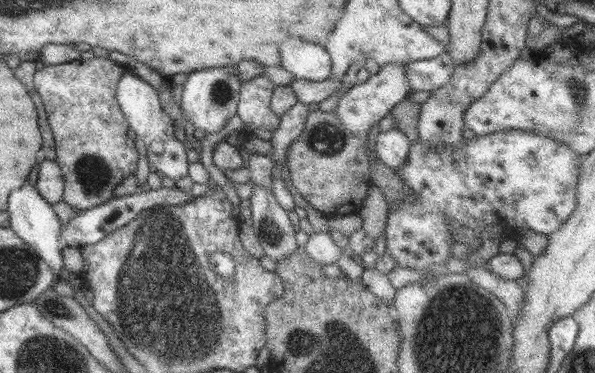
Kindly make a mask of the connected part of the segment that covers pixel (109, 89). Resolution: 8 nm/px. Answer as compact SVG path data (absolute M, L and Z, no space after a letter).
M107 57L44 65L33 82L55 138L55 163L63 177L62 200L85 210L112 199L113 188L135 172L138 156L127 136L128 122L115 98L117 80L126 67Z

